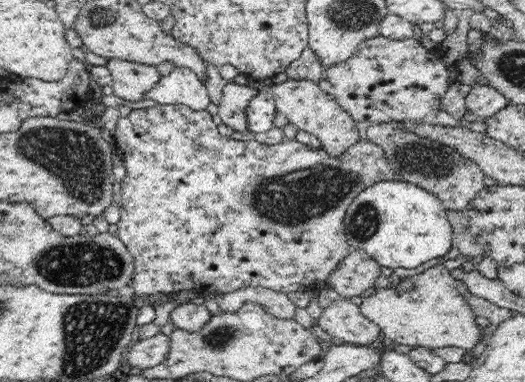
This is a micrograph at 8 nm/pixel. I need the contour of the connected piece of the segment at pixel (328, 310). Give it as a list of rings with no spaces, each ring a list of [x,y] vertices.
[[[339,297],[332,301],[322,309],[317,320],[329,336],[355,346],[375,343],[382,333],[380,325],[365,317],[359,305],[350,298]]]

